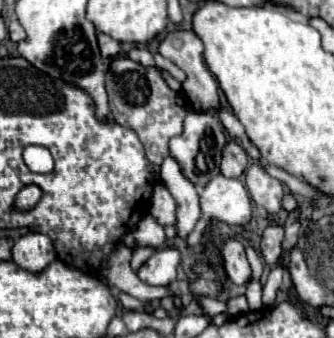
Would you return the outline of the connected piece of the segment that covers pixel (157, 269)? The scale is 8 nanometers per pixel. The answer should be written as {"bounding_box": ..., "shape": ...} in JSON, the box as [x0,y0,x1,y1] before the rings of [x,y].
{"bounding_box":[138,246,180,286],"shape":[[[166,246],[156,250],[138,270],[138,278],[152,286],[168,286],[176,280],[176,272],[180,266],[180,252],[174,246]]]}

